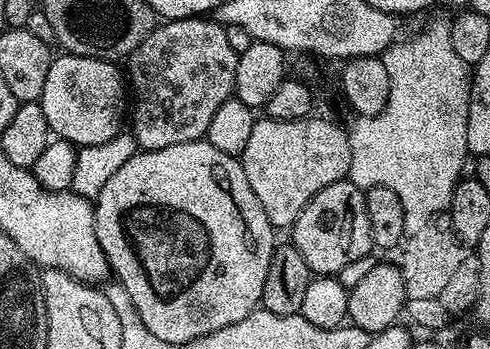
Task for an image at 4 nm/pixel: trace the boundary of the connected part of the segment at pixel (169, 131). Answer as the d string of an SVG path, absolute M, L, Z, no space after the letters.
M186 16L183 20L167 20L156 26L125 60L129 88L132 93L135 91L135 109L131 108L129 112L129 131L135 137L136 145L143 150L161 150L165 146L204 139L221 102L232 99L238 61L239 53L229 46L224 25L214 18Z

